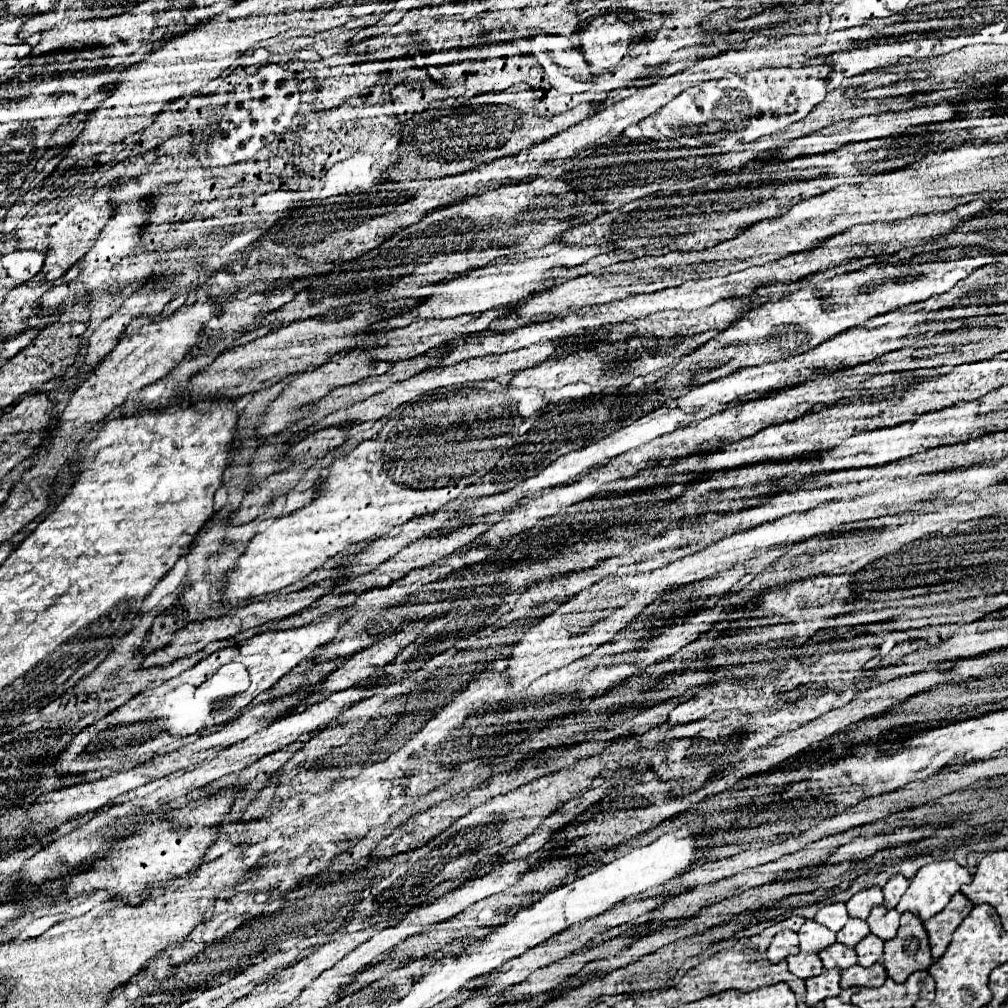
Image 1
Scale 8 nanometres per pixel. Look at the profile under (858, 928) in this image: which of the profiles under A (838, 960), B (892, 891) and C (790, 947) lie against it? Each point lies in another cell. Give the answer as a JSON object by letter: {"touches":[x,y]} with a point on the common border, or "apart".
{"A":{"touches":[844,944]},"B":"apart","C":"apart"}

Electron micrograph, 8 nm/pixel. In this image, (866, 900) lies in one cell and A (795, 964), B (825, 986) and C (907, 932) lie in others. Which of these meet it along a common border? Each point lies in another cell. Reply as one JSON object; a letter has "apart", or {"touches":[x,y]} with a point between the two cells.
{"A":"apart","B":"apart","C":"apart"}

